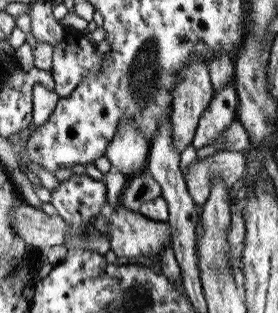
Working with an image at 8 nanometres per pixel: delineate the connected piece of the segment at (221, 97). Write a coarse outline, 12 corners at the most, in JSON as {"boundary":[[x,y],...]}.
{"boundary":[[234,77],[200,117],[191,144],[206,147],[236,119]]}

